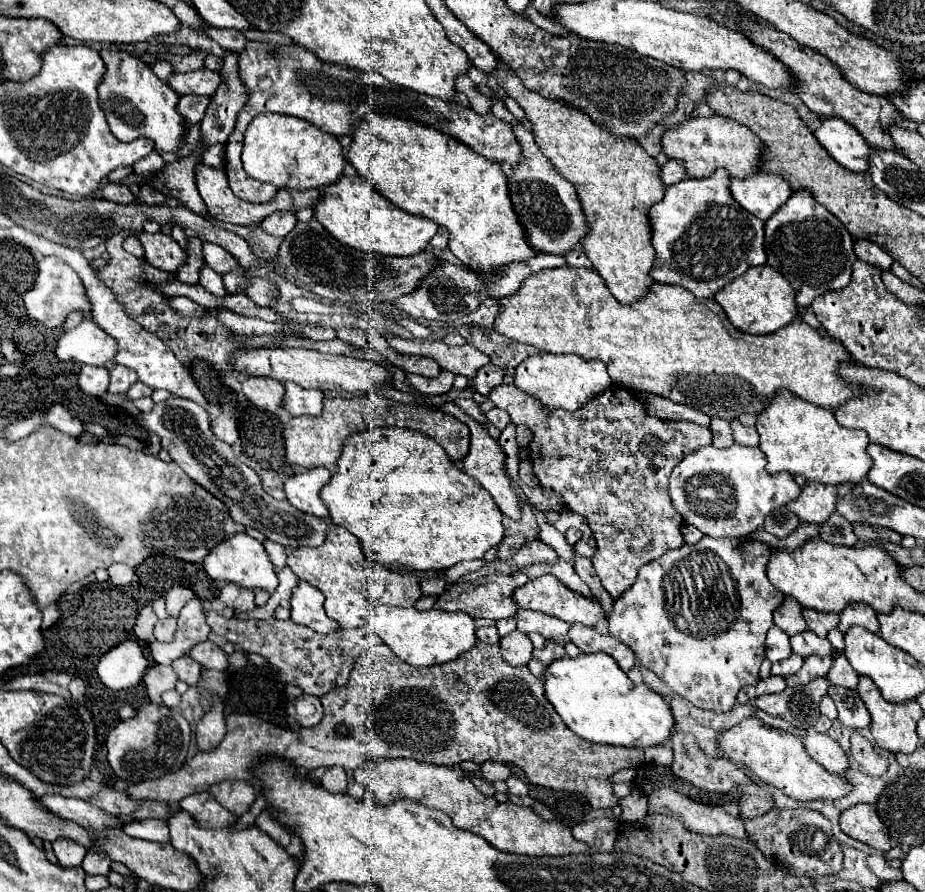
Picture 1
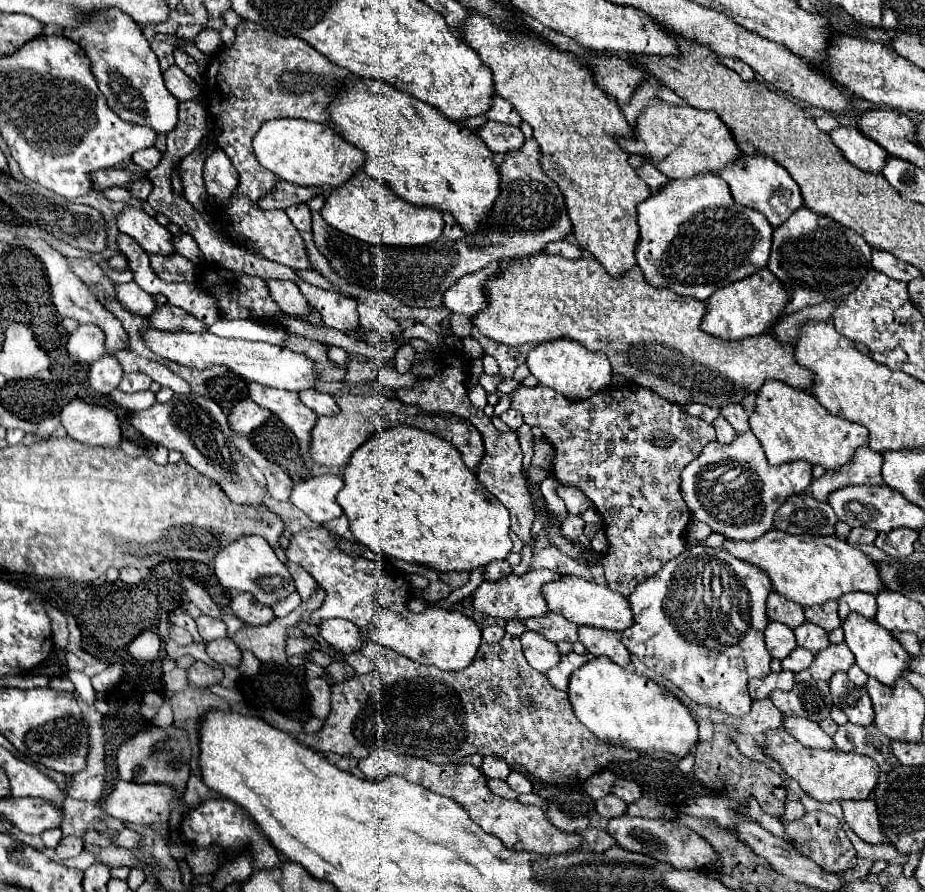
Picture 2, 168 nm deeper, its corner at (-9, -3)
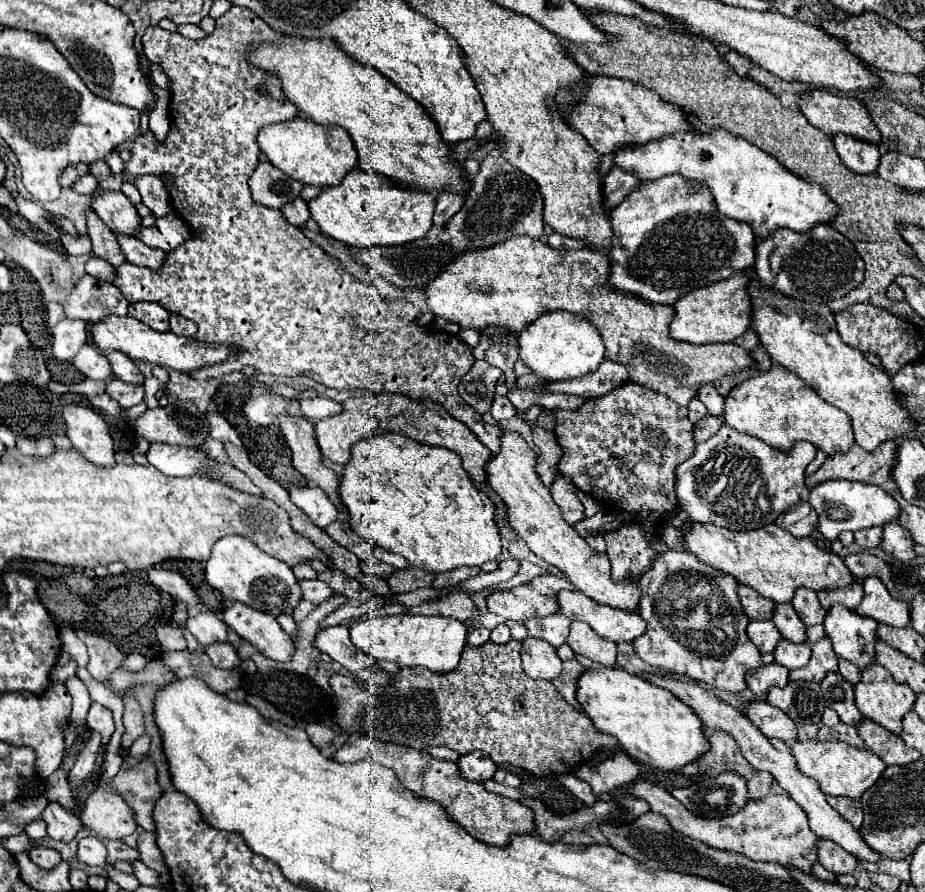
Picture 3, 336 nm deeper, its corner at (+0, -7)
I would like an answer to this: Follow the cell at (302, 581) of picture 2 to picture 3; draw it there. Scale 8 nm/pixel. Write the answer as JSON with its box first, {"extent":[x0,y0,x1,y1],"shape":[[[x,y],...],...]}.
{"extent":[300,580,332,604],"shape":[[[300,580],[300,590],[302,590],[302,600],[310,600],[314,604],[320,604],[328,596],[332,596],[332,588],[320,580]]]}

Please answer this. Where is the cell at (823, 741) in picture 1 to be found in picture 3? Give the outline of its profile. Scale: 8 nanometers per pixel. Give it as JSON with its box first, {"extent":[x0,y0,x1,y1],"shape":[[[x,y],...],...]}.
{"extent":[746,702,796,742],"shape":[[[768,702],[746,704],[746,716],[768,738],[778,738],[782,742],[794,742],[796,740],[796,724],[788,718],[788,714],[770,706]]]}

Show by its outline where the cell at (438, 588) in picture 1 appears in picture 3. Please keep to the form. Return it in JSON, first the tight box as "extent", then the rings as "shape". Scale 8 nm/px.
{"extent":[360,556,396,578],"shape":[[[373,556],[369,557],[365,561],[361,561],[360,568],[362,568],[362,572],[365,571],[364,564],[366,570],[369,573],[380,576],[380,578],[388,578],[388,576],[392,576],[392,574],[396,572],[396,568],[394,568],[394,566],[390,566],[390,564],[384,564],[384,562],[380,562],[380,560],[376,559]]]}

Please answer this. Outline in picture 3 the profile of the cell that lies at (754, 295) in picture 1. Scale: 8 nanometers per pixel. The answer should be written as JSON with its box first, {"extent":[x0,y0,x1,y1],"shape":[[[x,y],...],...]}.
{"extent":[670,274,752,344],"shape":[[[738,274],[728,280],[710,284],[708,288],[692,290],[676,304],[676,316],[670,322],[670,336],[692,344],[734,342],[752,324],[752,296],[748,292],[748,276]]]}

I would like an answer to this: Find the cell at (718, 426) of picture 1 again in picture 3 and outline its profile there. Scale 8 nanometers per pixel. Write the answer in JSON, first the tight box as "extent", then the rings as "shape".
{"extent":[694,414,724,442],"shape":[[[706,414],[704,420],[700,420],[700,422],[696,424],[696,428],[694,428],[694,438],[696,438],[696,442],[704,442],[704,440],[712,438],[712,436],[720,430],[722,424],[724,424],[722,418],[714,418],[714,416]]]}

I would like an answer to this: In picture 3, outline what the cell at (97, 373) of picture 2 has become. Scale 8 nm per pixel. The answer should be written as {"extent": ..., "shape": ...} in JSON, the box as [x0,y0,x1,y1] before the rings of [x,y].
{"extent":[74,346,112,382],"shape":[[[84,346],[76,358],[74,358],[74,366],[90,380],[98,380],[98,382],[106,382],[108,378],[112,378],[112,368],[110,362],[96,350],[90,346]]]}

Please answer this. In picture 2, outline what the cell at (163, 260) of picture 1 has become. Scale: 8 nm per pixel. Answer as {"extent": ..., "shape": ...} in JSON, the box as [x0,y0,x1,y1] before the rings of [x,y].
{"extent":[117,206,175,254],"shape":[[[127,206],[117,216],[117,228],[131,236],[145,252],[153,254],[173,254],[175,248],[171,244],[171,232],[163,228],[155,218],[151,218],[143,208]]]}

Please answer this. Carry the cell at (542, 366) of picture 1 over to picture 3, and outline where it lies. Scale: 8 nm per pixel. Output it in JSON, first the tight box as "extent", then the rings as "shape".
{"extent":[518,312,604,380],"shape":[[[550,312],[540,316],[534,324],[530,324],[524,332],[518,334],[520,344],[520,360],[542,380],[572,380],[582,378],[598,370],[604,362],[604,344],[596,328],[580,316],[570,312]]]}

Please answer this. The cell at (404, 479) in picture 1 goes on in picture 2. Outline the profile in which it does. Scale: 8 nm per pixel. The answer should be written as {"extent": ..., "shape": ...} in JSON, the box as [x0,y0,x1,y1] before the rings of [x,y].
{"extent":[337,426,511,572],"shape":[[[395,426],[395,428],[389,428],[389,430],[381,430],[377,432],[375,436],[371,436],[365,444],[361,444],[353,456],[351,456],[351,462],[347,464],[345,468],[345,474],[343,474],[343,490],[339,492],[337,500],[339,500],[339,506],[343,508],[347,520],[349,520],[349,530],[351,534],[355,536],[355,540],[359,544],[365,544],[370,550],[378,555],[384,555],[386,557],[401,558],[405,562],[415,562],[415,564],[423,564],[427,568],[433,568],[437,572],[449,572],[449,570],[473,570],[473,568],[481,568],[485,566],[487,562],[491,560],[503,560],[509,552],[511,552],[511,538],[509,538],[509,510],[493,496],[489,494],[489,490],[485,490],[477,476],[465,466],[463,458],[461,458],[461,452],[449,442],[449,440],[443,440],[435,434],[429,434],[429,432],[423,432],[419,428],[411,428],[411,426]]]}

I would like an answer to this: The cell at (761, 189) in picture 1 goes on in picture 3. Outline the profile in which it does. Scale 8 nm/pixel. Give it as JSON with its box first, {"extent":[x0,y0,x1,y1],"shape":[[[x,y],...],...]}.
{"extent":[614,130,836,240],"shape":[[[716,130],[712,134],[678,132],[658,142],[650,142],[644,148],[618,150],[614,162],[642,180],[658,180],[666,174],[704,180],[716,200],[718,212],[748,222],[758,240],[768,238],[776,228],[808,232],[814,224],[830,224],[830,218],[834,218],[836,212],[836,206],[818,184],[794,176],[774,156],[726,130]]]}

